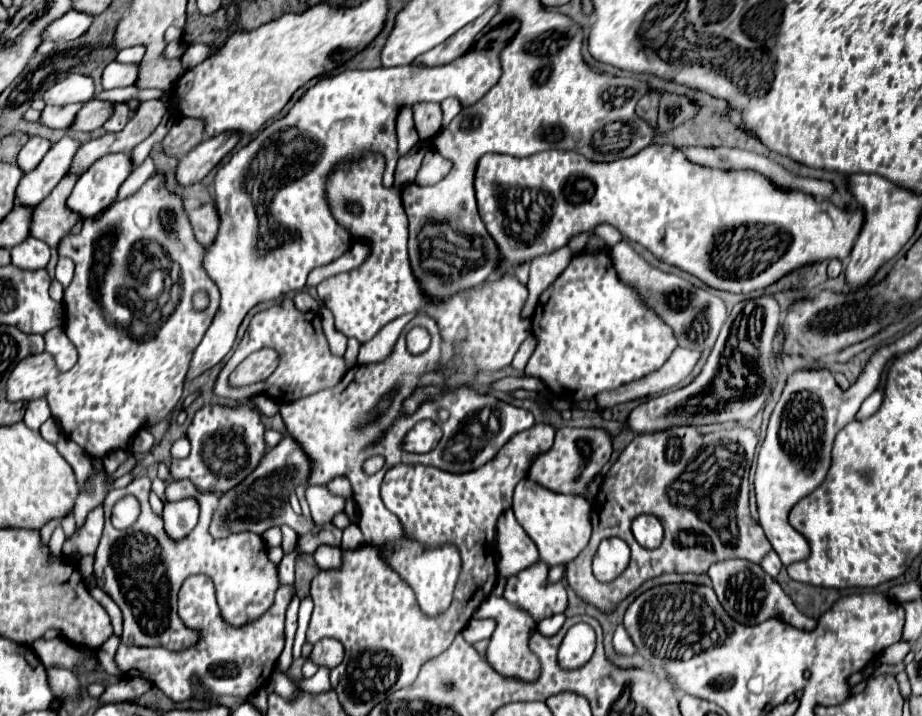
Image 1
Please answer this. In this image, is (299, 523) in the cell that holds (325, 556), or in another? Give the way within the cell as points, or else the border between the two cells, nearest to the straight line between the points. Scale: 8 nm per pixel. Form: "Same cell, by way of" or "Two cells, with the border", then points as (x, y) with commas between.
Two cells, with the border (312, 555), (316, 552), (316, 550), (319, 547), (323, 545), (341, 547)

